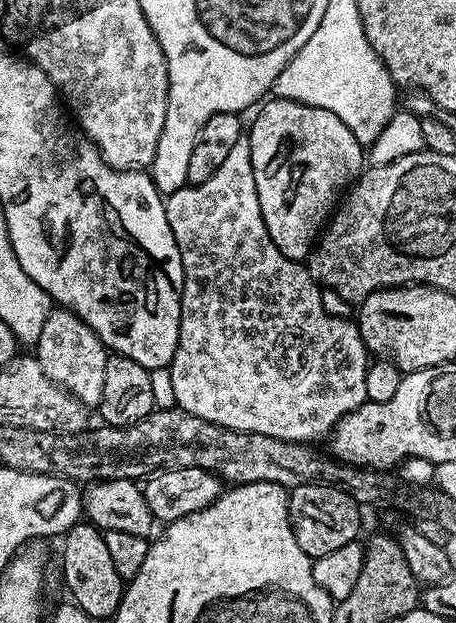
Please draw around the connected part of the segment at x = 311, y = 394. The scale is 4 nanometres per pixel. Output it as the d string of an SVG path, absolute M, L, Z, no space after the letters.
M247 137L240 138L233 150L226 155L226 161L210 176L210 180L202 180L197 186L183 186L178 192L164 198L166 220L170 224L170 232L174 232L174 240L178 244L178 252L182 256L184 269L184 290L180 293L180 331L178 332L178 348L172 357L172 365L167 367L168 382L172 385L172 398L179 409L190 412L202 420L210 420L210 424L218 424L222 428L241 430L242 432L258 432L262 436L274 436L287 442L319 443L319 438L327 439L332 427L350 412L354 412L362 401L362 365L370 358L370 351L360 335L359 325L348 318L339 318L324 307L321 287L308 270L307 265L290 260L278 252L274 240L270 240L270 232L266 232L266 224L262 220L262 208L258 204L258 188L254 184L254 168L250 164L250 144Z

